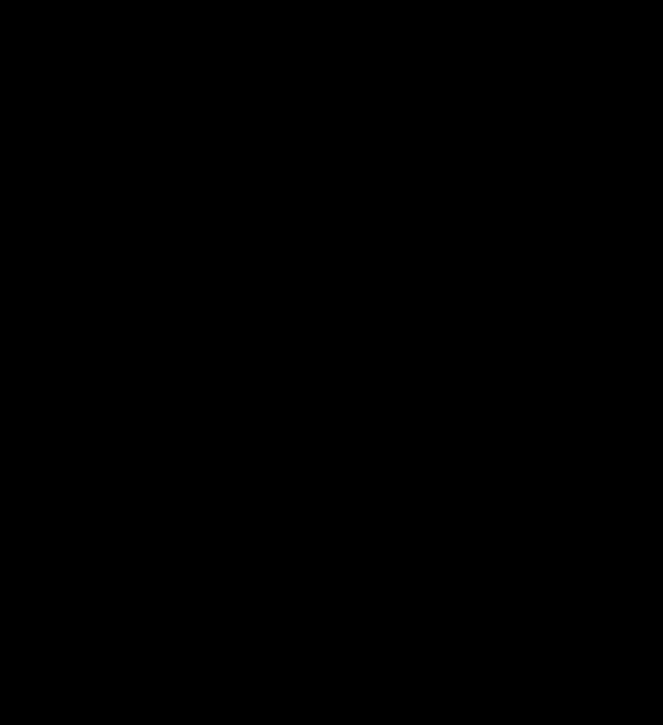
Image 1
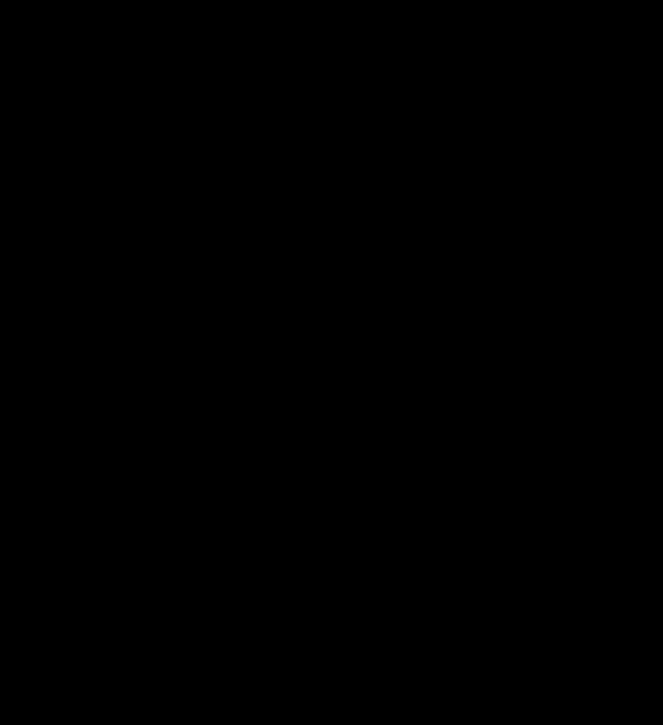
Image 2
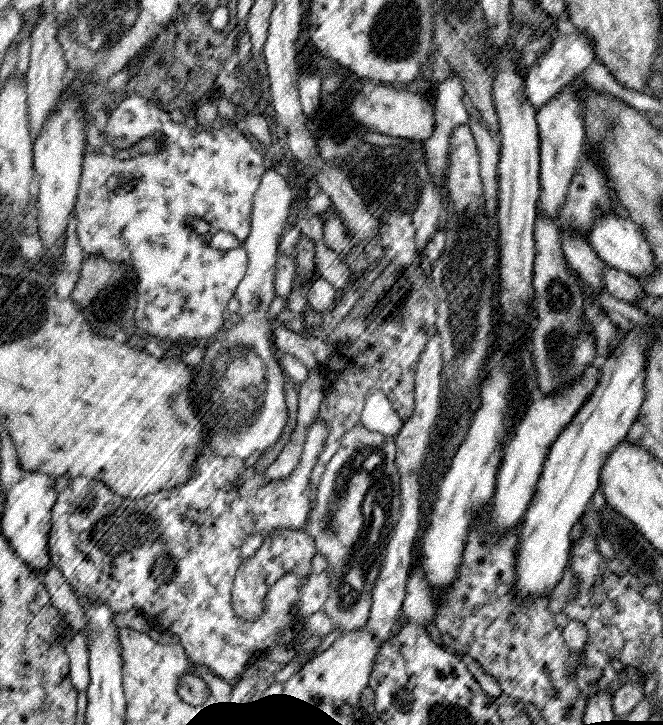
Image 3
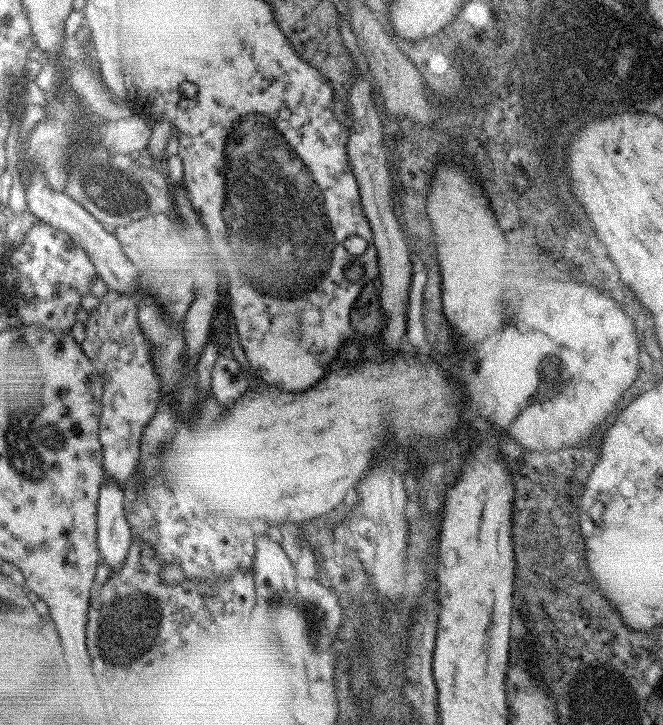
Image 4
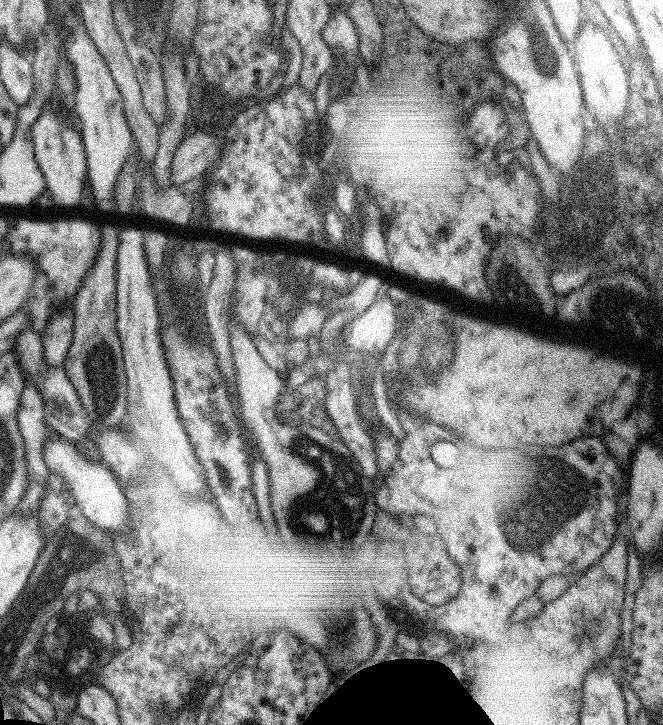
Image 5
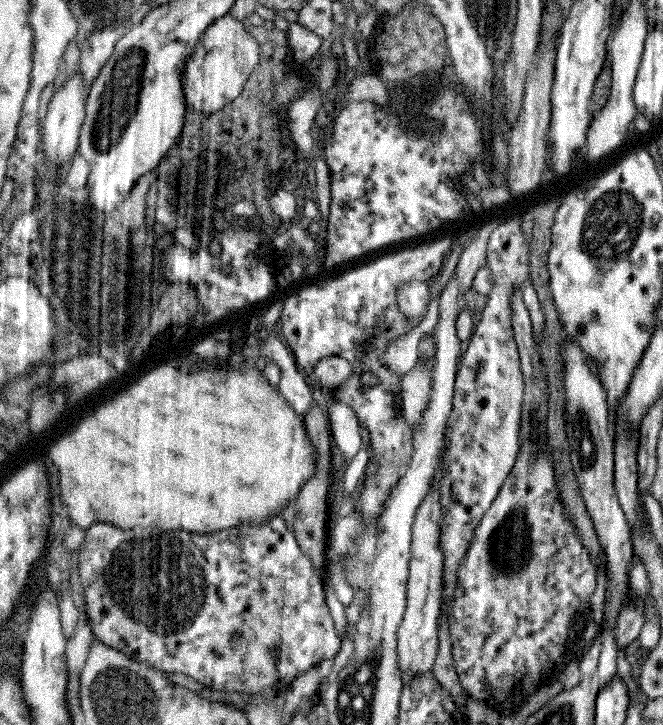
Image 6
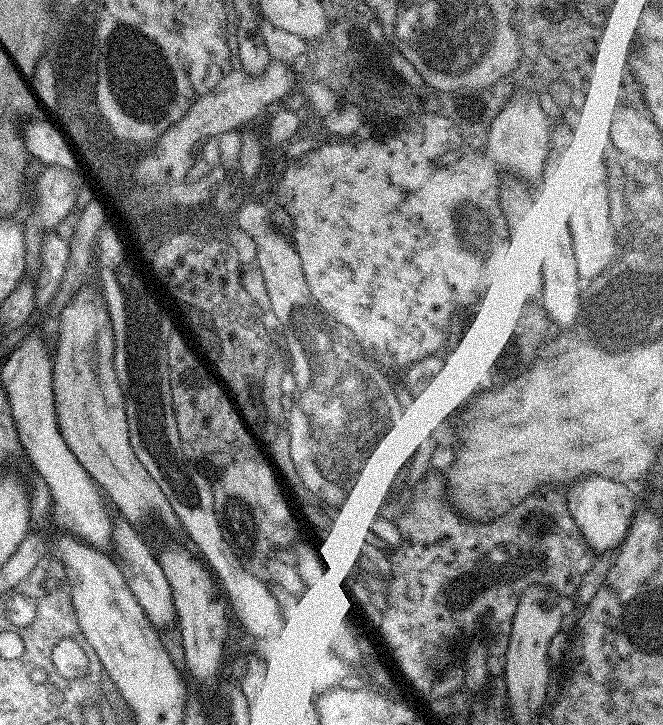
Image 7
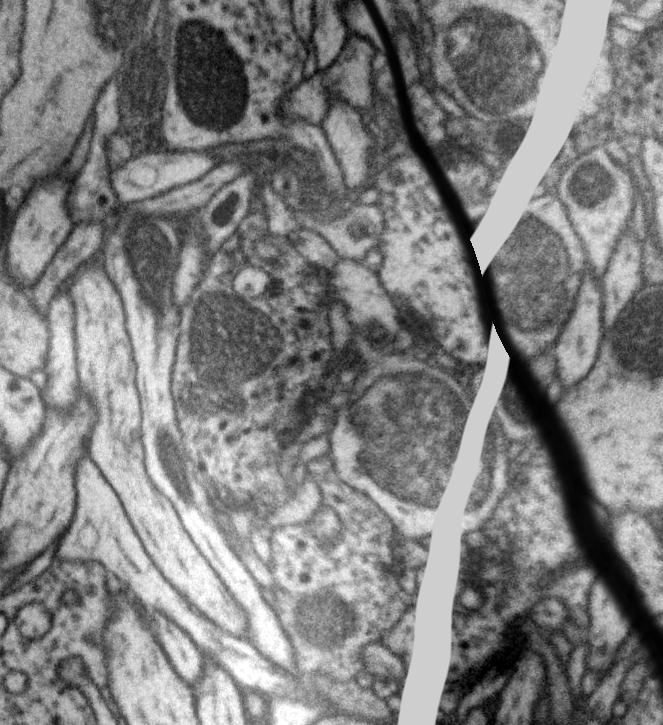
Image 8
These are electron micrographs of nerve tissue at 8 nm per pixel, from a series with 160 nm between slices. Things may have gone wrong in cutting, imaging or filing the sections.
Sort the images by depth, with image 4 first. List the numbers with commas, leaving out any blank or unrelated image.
4, 6, 5, 3, 7, 8

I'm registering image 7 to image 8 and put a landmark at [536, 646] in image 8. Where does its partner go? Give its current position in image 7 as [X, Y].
[462, 643]

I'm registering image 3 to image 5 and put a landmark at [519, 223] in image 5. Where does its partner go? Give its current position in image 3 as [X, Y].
[110, 222]

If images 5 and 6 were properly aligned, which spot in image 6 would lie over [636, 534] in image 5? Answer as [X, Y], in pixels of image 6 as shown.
[67, 624]

